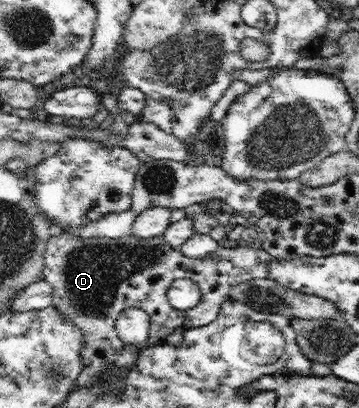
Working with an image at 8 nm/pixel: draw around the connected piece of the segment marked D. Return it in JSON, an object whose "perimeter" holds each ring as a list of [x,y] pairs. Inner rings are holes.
{"perimeter":[[[54,231],[51,235],[51,238],[48,239],[46,250],[44,252],[43,279],[53,286],[53,305],[60,311],[60,314],[64,318],[67,318],[70,322],[74,322],[74,325],[76,325],[78,329],[82,330],[82,335],[84,335],[84,364],[82,364],[81,373],[76,379],[73,389],[78,389],[81,387],[96,387],[98,382],[100,382],[100,378],[104,376],[105,365],[114,365],[114,367],[117,369],[117,374],[126,374],[128,370],[135,368],[139,354],[139,352],[137,352],[137,348],[134,346],[125,346],[115,332],[116,320],[118,320],[118,316],[120,316],[120,313],[123,310],[126,310],[128,307],[140,307],[142,310],[146,311],[151,318],[151,328],[150,334],[148,336],[148,343],[150,343],[150,347],[162,345],[164,342],[166,342],[167,337],[178,328],[185,329],[187,326],[200,327],[201,325],[207,326],[208,324],[211,324],[213,320],[216,320],[216,317],[220,312],[220,306],[222,306],[222,302],[224,302],[224,300],[228,300],[230,289],[235,284],[240,284],[241,282],[246,282],[250,279],[263,279],[268,277],[268,266],[270,266],[270,262],[272,262],[272,260],[274,260],[274,257],[262,249],[259,244],[248,245],[241,242],[235,248],[225,248],[218,246],[218,248],[212,252],[212,254],[204,256],[204,258],[201,259],[194,259],[184,255],[180,248],[170,246],[165,241],[163,235],[155,236],[154,238],[143,239],[130,233],[128,236],[115,239],[106,237],[90,237],[80,239],[80,237],[72,235],[72,233],[66,233],[66,231]],[[176,278],[190,278],[190,280],[193,280],[201,289],[201,301],[195,307],[188,309],[186,312],[183,310],[174,309],[170,303],[168,303],[168,298],[166,297],[166,291],[168,290],[170,284],[176,280]]]}

